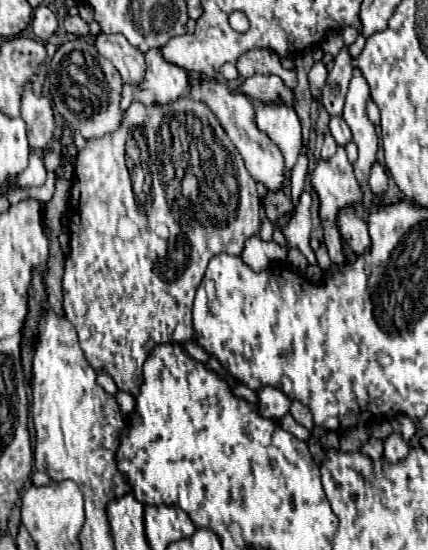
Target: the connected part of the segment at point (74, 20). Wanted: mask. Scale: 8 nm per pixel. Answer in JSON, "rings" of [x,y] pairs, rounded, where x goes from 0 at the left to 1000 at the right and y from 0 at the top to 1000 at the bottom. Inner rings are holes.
{"rings":[[[154,31],[150,35],[150,53],[154,60],[173,60],[173,64],[206,64],[206,42],[196,42],[187,31]]]}

